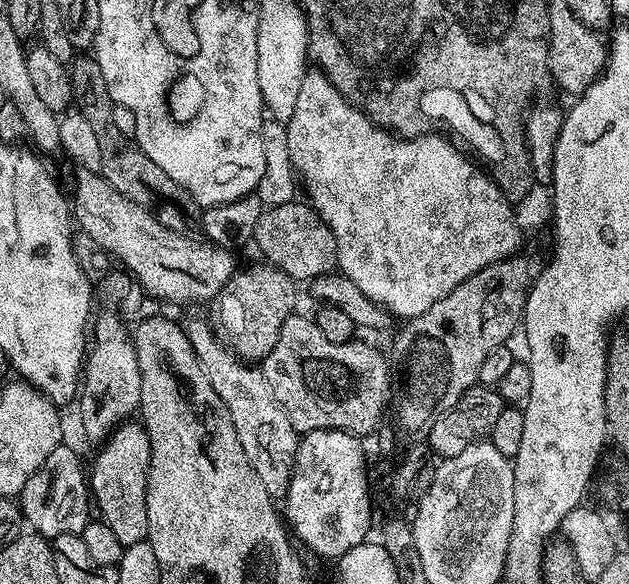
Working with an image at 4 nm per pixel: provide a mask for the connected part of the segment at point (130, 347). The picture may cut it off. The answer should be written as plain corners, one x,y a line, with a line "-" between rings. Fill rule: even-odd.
112,306
104,307
92,324
92,337
83,363
82,385
76,407
80,412
80,424
87,438
100,444
106,440
111,432
128,417
131,417
140,408
140,368
136,358
136,350
129,327
125,326
117,310

